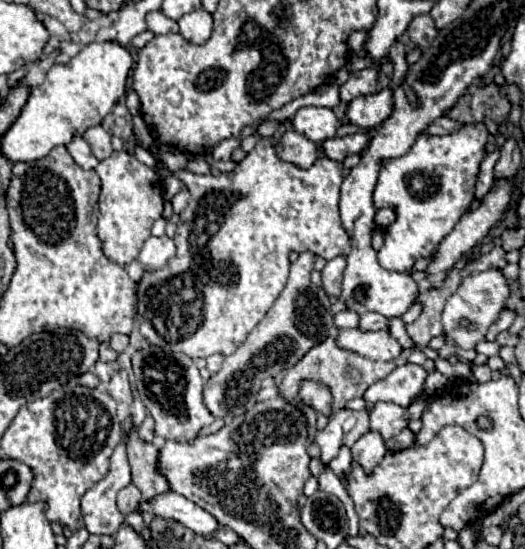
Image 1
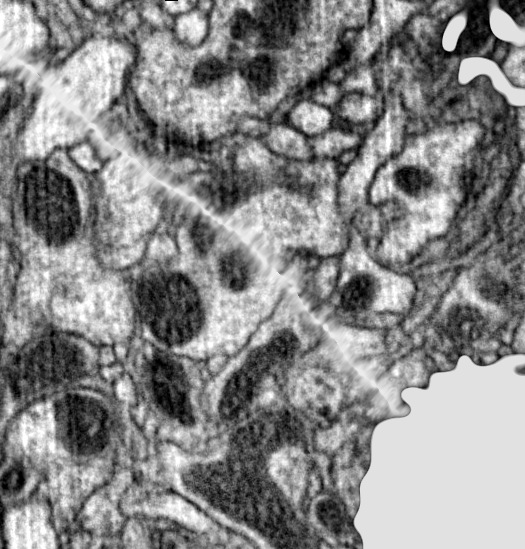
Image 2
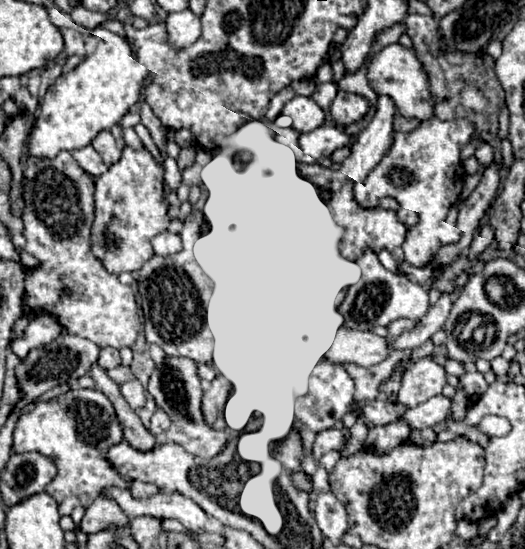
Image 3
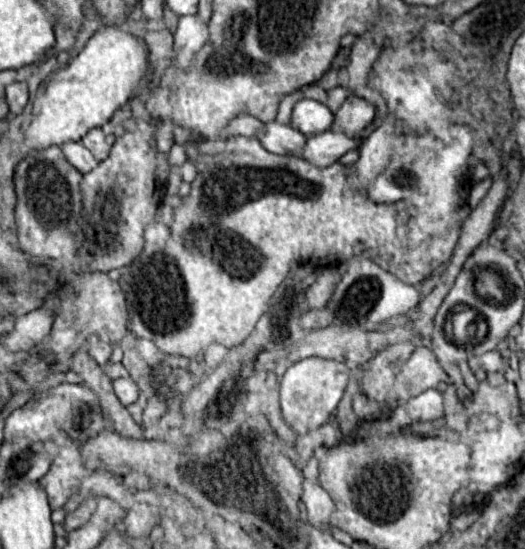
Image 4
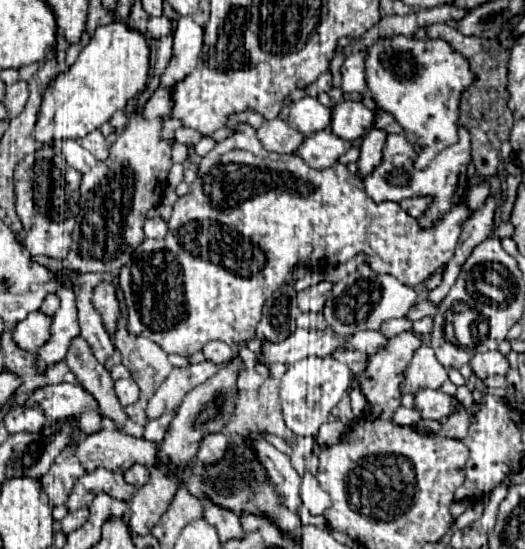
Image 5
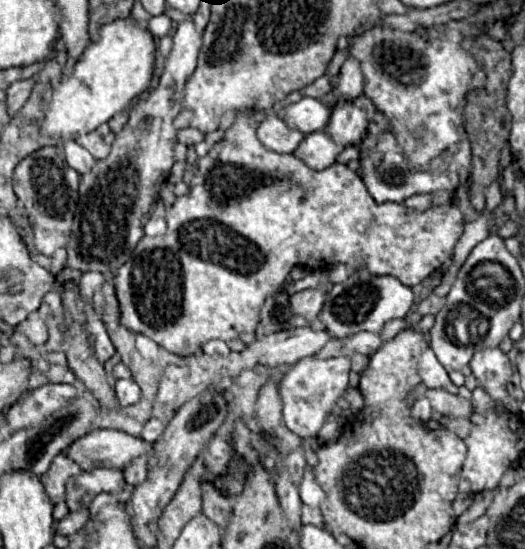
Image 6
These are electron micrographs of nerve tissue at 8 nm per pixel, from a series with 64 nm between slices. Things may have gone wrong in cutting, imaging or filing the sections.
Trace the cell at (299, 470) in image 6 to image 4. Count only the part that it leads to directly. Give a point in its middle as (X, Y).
(306, 443)

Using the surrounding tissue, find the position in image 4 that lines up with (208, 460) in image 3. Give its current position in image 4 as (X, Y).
(199, 456)

